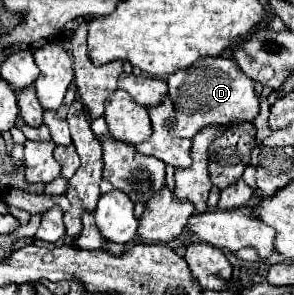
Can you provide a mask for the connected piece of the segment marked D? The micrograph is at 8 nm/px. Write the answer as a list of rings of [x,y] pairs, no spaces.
[[[203,57],[189,69],[175,71],[167,79],[169,97],[175,107],[175,121],[171,133],[177,137],[193,139],[205,127],[245,123],[253,121],[259,113],[259,97],[253,91],[253,81],[237,69],[237,63],[229,57]]]

